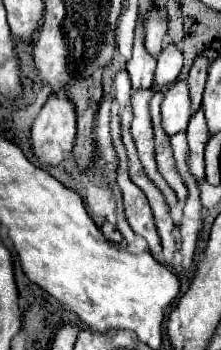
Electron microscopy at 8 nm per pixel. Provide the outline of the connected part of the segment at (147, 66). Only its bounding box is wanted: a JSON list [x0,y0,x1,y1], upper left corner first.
[127,19,155,91]

